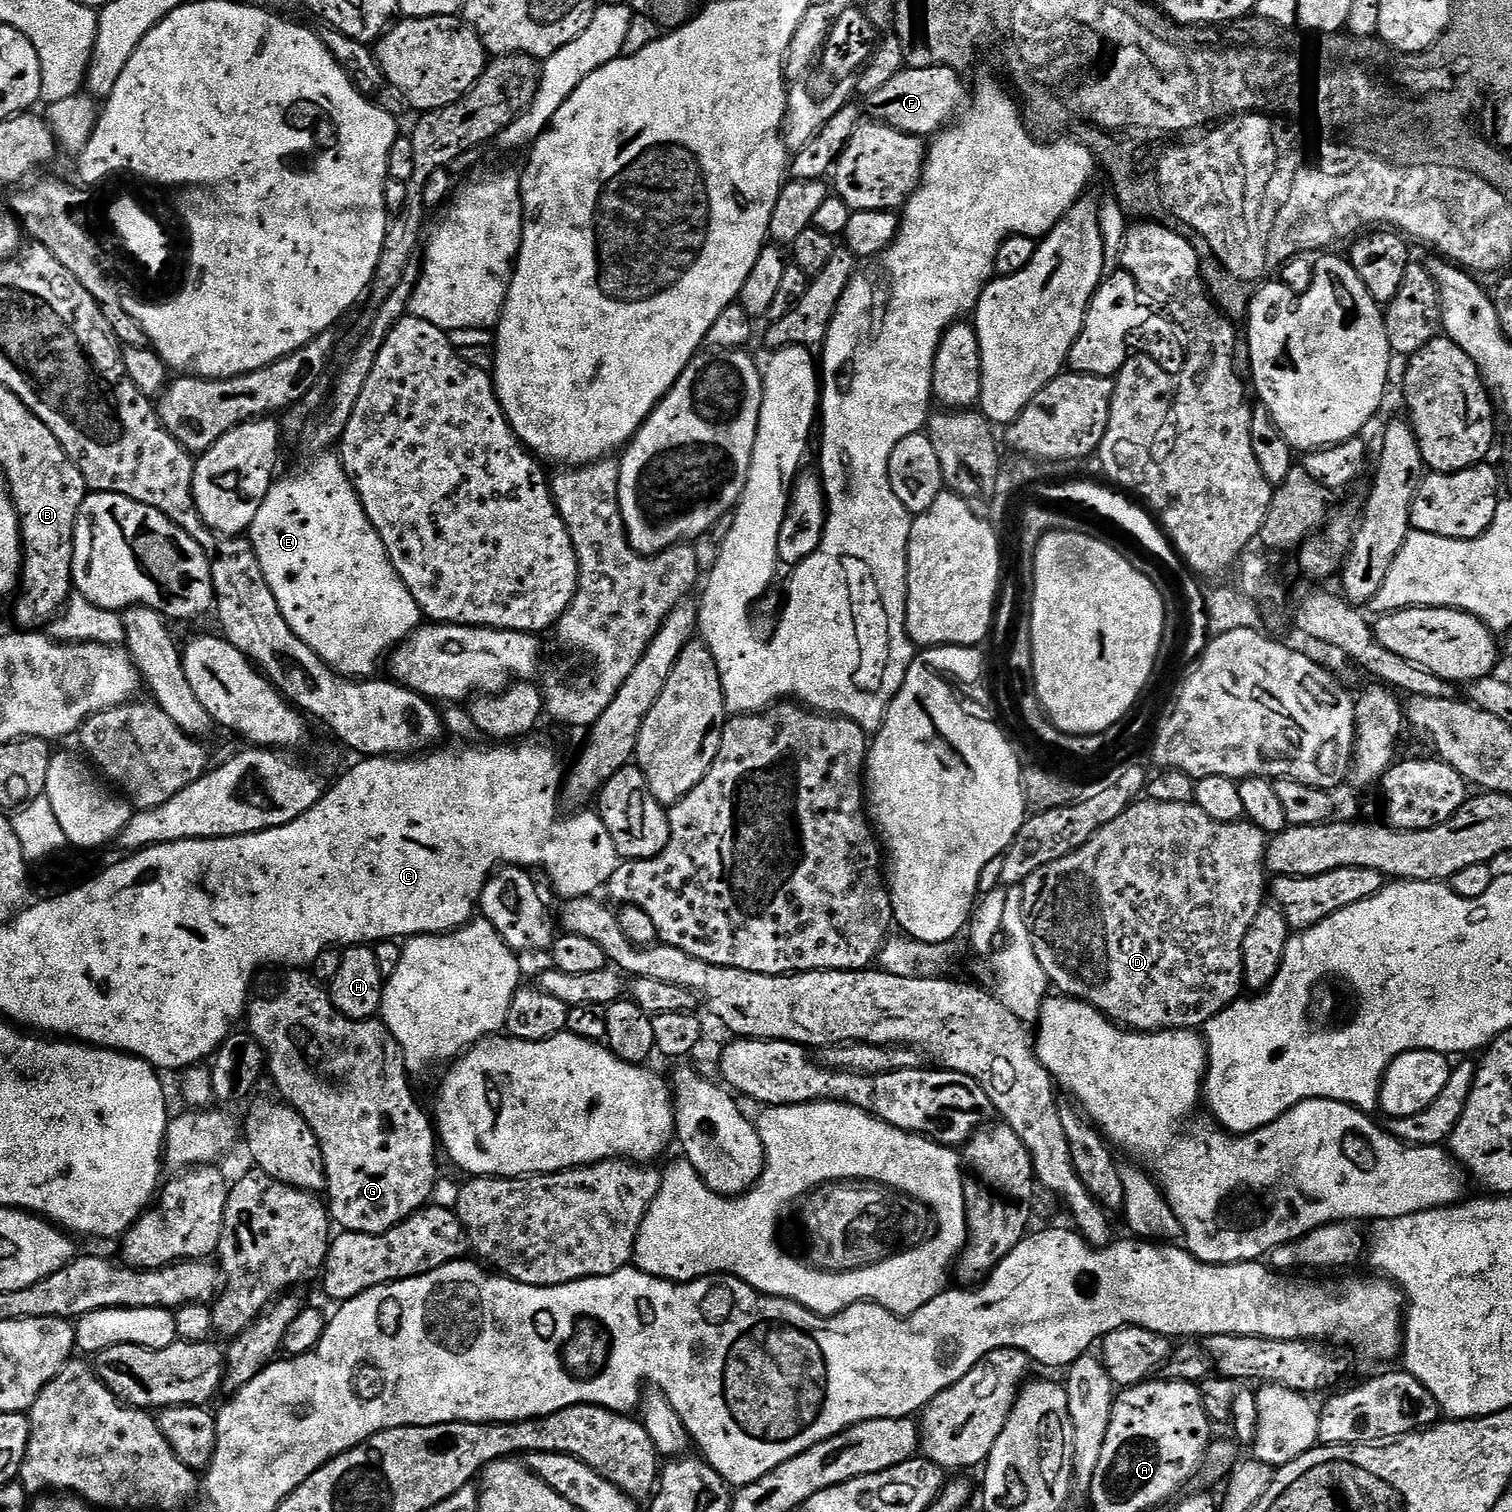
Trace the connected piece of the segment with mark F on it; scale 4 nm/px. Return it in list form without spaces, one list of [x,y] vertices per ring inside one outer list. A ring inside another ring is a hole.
[[[905,66],[882,90],[874,90],[874,94],[866,97],[866,112],[873,121],[883,122],[903,132],[909,132],[911,136],[931,138],[937,132],[949,127],[957,119],[958,113],[965,107],[964,84],[960,81],[961,73],[954,68],[909,68]]]

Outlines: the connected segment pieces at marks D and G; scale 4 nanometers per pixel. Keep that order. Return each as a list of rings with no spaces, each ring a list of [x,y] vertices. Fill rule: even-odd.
[[[1141,798],[1131,804],[1114,822],[1102,826],[1090,842],[1083,844],[1078,850],[1066,854],[1066,858],[1058,858],[1058,862],[1050,862],[1050,866],[1042,866],[1042,870],[1034,870],[1030,878],[1022,885],[1024,891],[1024,920],[1026,931],[1032,935],[1034,952],[1038,956],[1042,968],[1048,975],[1051,987],[1057,993],[1071,996],[1074,1000],[1084,1000],[1090,1006],[1104,1013],[1109,1020],[1134,1032],[1166,1032],[1174,1028],[1189,1030],[1203,1029],[1226,1006],[1241,999],[1245,991],[1244,955],[1242,941],[1246,939],[1246,930],[1250,930],[1250,922],[1254,922],[1254,914],[1266,903],[1266,869],[1264,866],[1264,850],[1266,834],[1258,826],[1249,824],[1247,819],[1234,822],[1218,822],[1206,814],[1194,802],[1154,802]]]
[[[292,970],[284,980],[284,989],[277,996],[264,996],[261,1000],[253,999],[246,1009],[246,1028],[254,1038],[264,1048],[266,1057],[266,1072],[276,1083],[276,1088],[281,1092],[287,1103],[296,1109],[298,1114],[306,1118],[306,1122],[314,1130],[314,1134],[320,1143],[322,1158],[326,1166],[326,1207],[331,1223],[337,1229],[345,1232],[357,1232],[358,1234],[386,1234],[394,1226],[401,1224],[403,1220],[408,1220],[414,1213],[421,1212],[423,1208],[429,1207],[432,1191],[436,1188],[436,1148],[438,1152],[438,1133],[433,1121],[426,1113],[420,1109],[420,1104],[416,1101],[416,1096],[412,1093],[412,1084],[408,1081],[408,1071],[410,1065],[404,1059],[402,1046],[394,1038],[383,1020],[373,1018],[370,1020],[355,1020],[344,1015],[336,1009],[331,995],[320,984],[315,984],[308,976],[303,976],[303,971]]]

